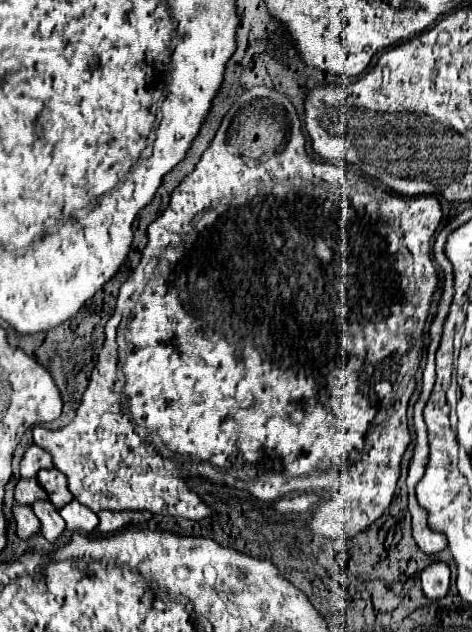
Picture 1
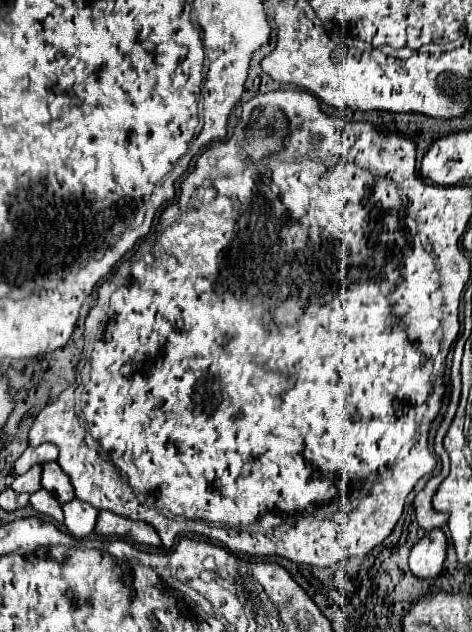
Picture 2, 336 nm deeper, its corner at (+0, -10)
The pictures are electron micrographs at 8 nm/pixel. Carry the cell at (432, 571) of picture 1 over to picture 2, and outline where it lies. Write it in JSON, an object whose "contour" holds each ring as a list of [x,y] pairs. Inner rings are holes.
{"contour":[[[441,528],[427,532],[411,550],[409,568],[417,578],[435,578],[445,562],[447,540]]]}

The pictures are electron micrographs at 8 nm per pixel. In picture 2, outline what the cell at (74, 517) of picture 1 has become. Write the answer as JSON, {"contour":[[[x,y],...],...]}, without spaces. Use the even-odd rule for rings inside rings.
{"contour":[[[73,498],[69,504],[63,506],[63,514],[69,532],[77,538],[85,538],[95,530],[99,510],[89,506],[87,502],[81,502],[79,498]]]}

